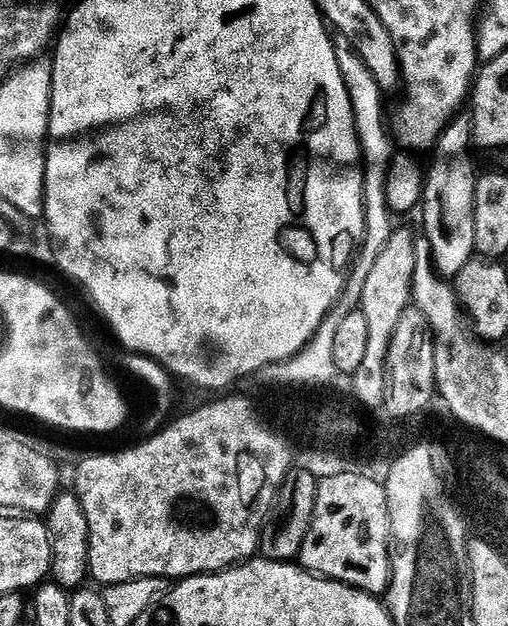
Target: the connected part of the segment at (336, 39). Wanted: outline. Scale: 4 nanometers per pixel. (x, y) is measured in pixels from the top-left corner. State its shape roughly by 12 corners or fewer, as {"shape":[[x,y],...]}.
{"shape":[[344,33],[331,42],[354,104],[356,137],[371,175],[395,155],[385,96]]}

